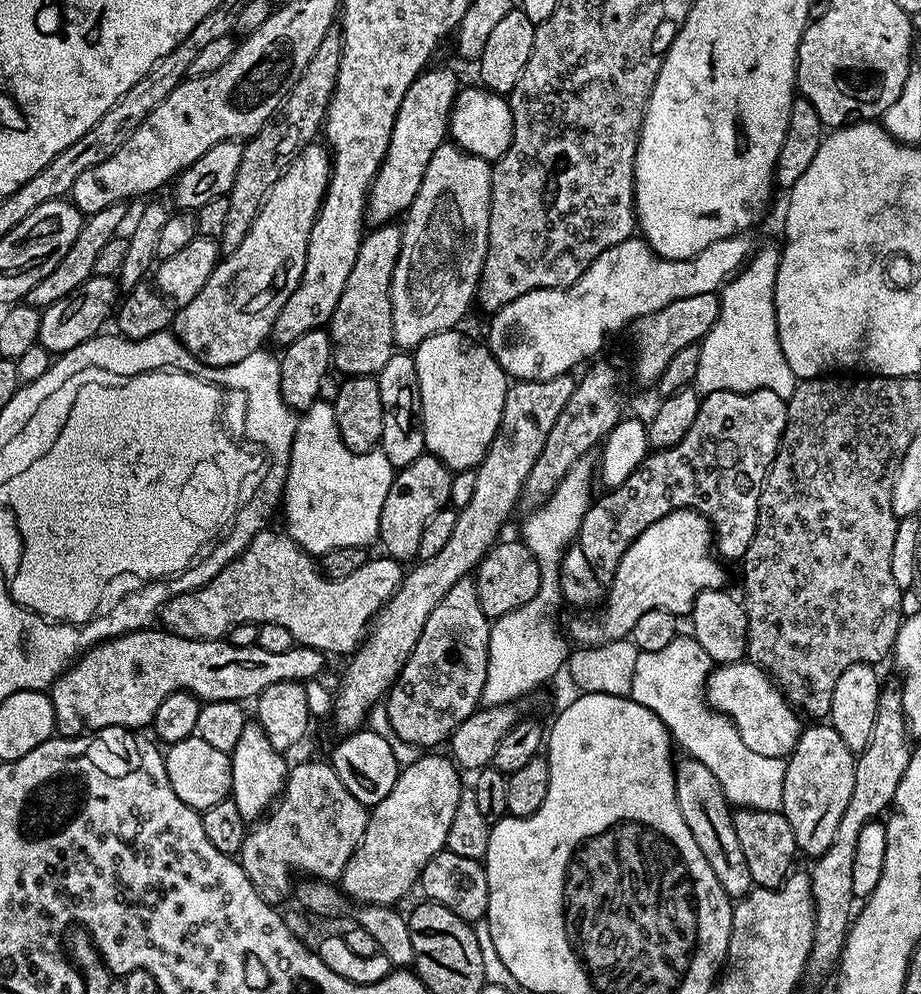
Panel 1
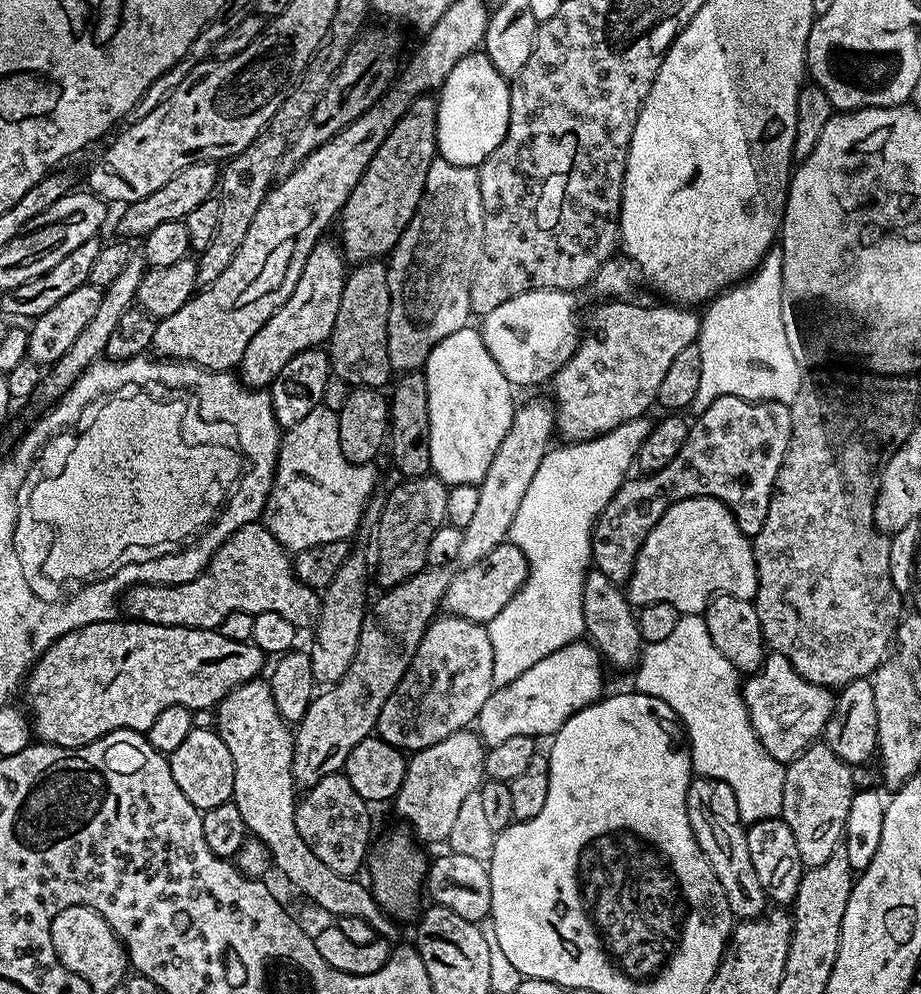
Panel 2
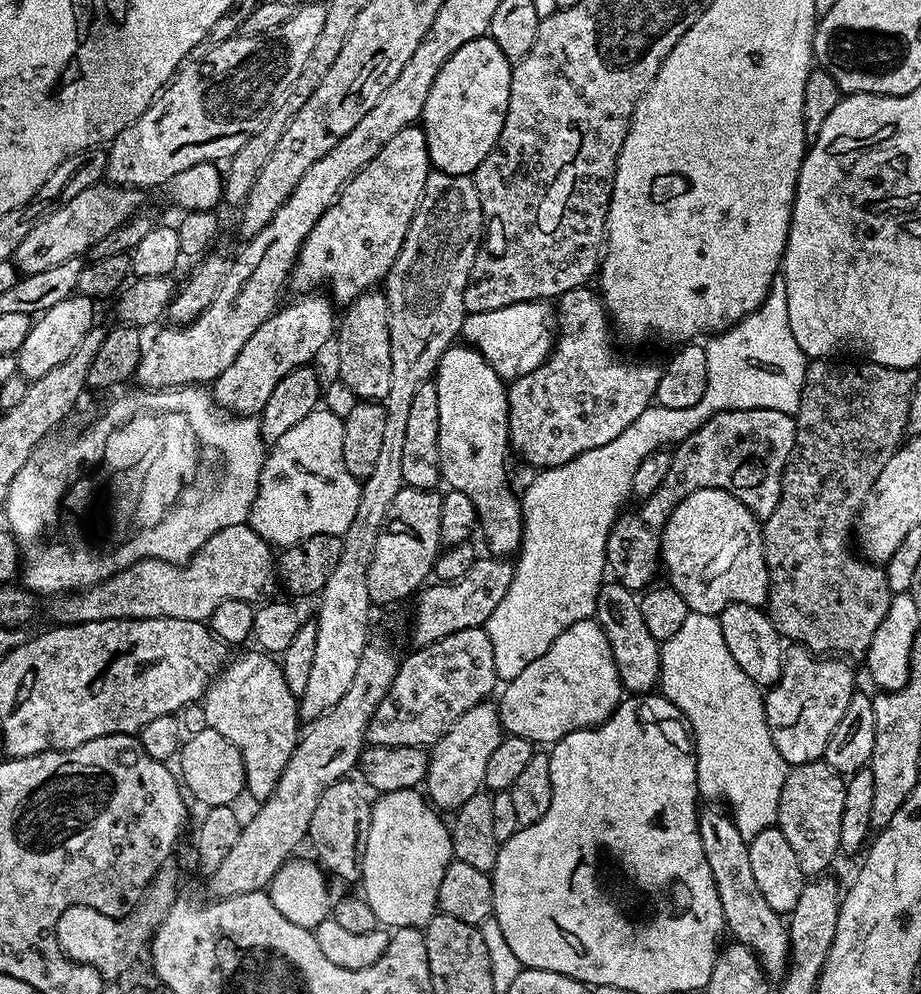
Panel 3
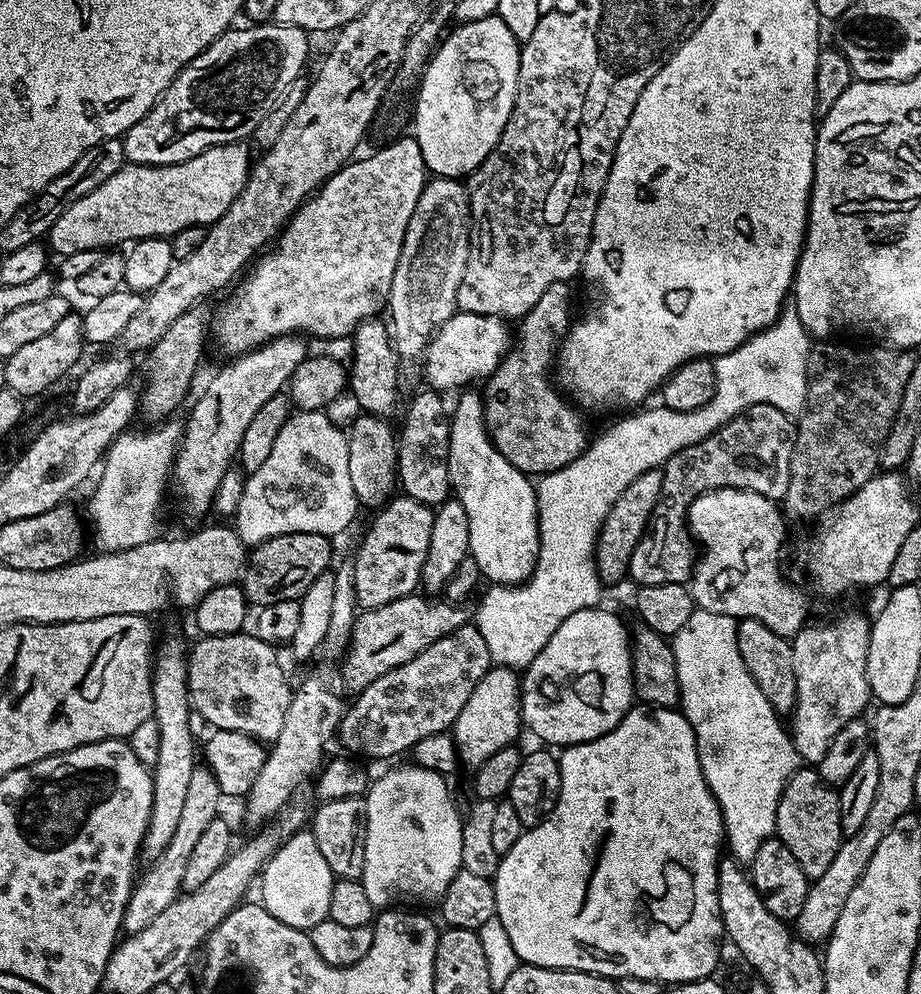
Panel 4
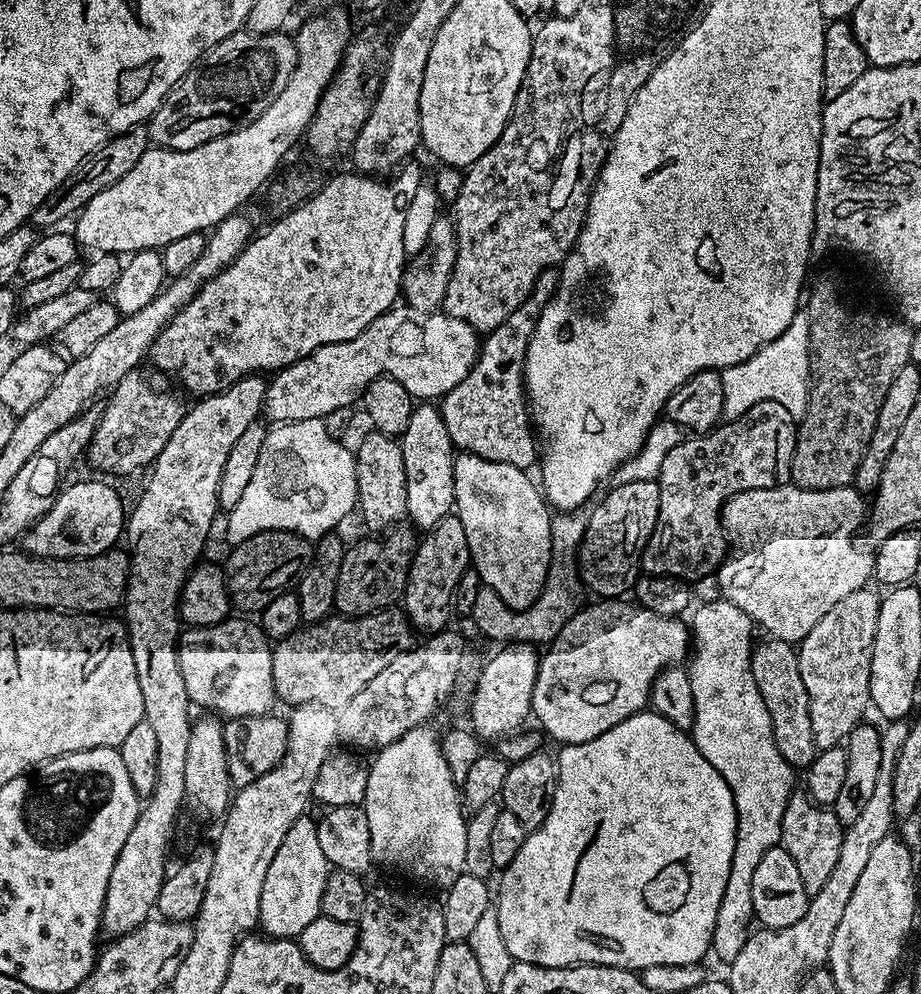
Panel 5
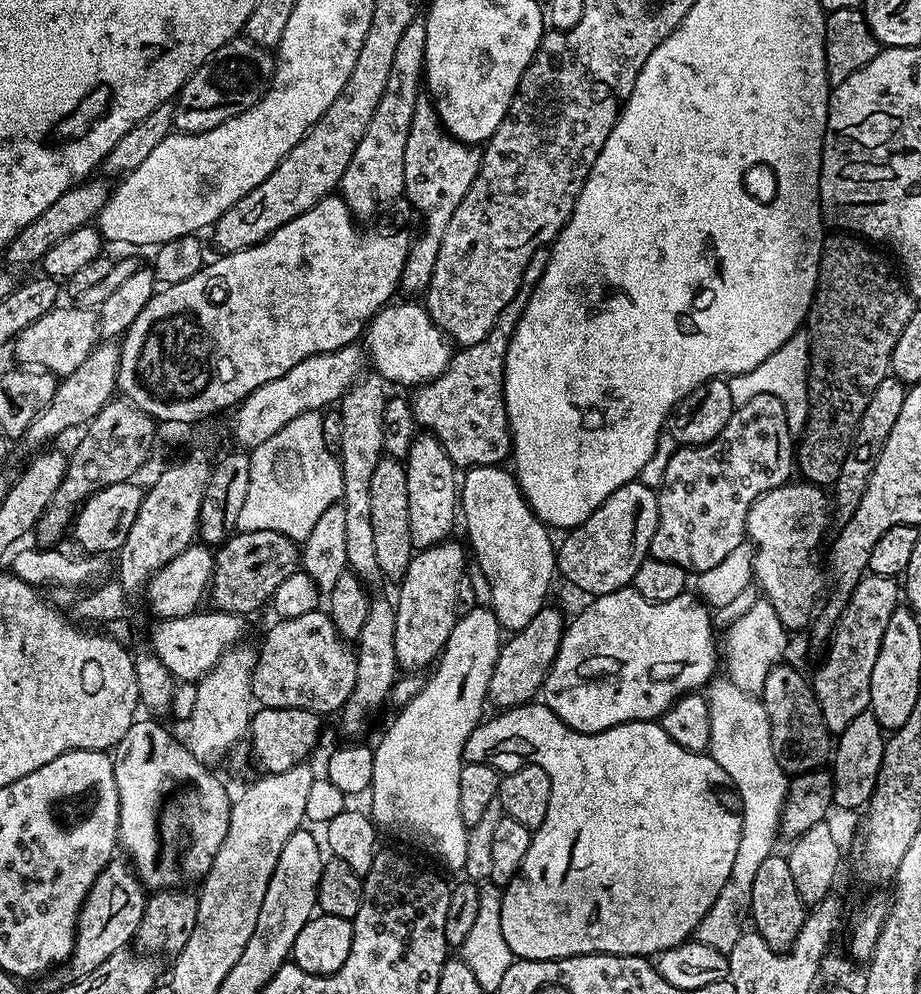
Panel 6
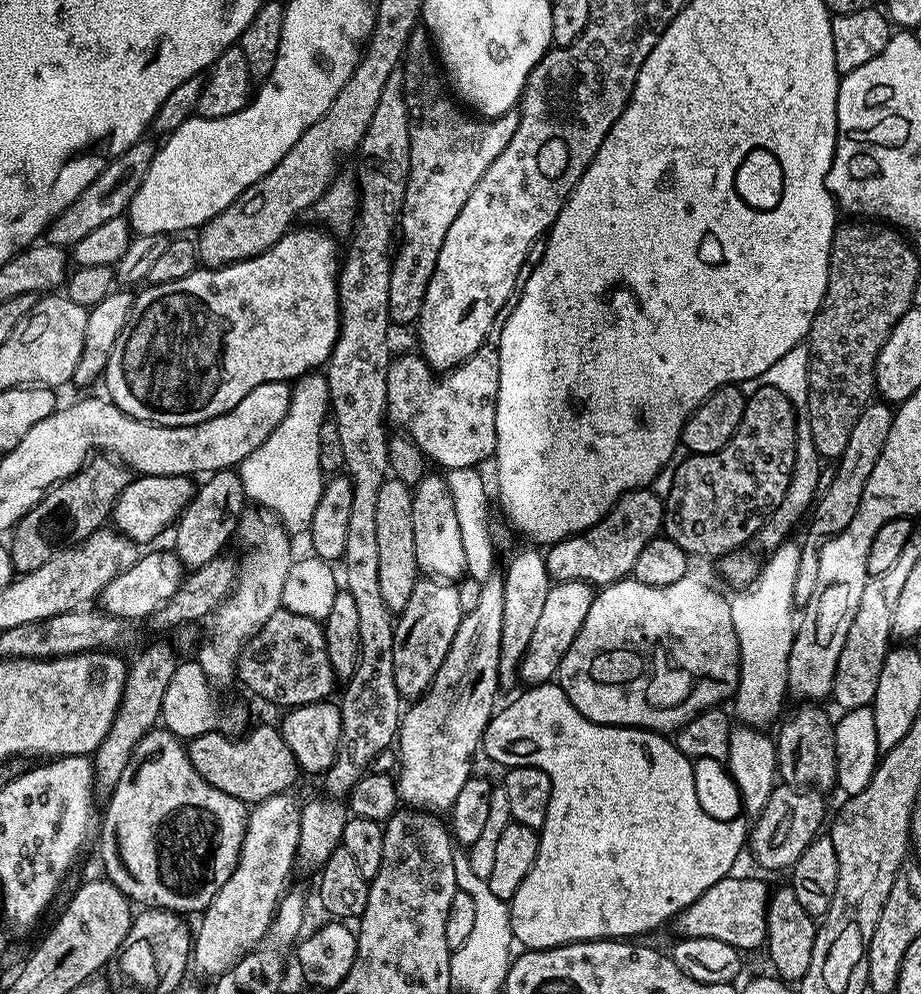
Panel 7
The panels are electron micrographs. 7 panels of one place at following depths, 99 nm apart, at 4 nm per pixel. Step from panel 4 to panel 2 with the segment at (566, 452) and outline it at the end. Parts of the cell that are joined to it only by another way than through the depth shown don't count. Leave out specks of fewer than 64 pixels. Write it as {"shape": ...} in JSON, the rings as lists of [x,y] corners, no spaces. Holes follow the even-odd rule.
{"shape":[[[612,298],[592,312],[592,321],[587,321],[586,331],[581,335],[576,353],[556,372],[550,381],[551,399],[556,413],[555,431],[564,442],[593,440],[614,431],[622,422],[639,420],[648,407],[656,404],[656,391],[670,362],[686,346],[697,343],[700,339],[699,311],[688,306],[677,306],[671,302],[659,302],[653,308],[644,304],[628,304],[627,299]]]}

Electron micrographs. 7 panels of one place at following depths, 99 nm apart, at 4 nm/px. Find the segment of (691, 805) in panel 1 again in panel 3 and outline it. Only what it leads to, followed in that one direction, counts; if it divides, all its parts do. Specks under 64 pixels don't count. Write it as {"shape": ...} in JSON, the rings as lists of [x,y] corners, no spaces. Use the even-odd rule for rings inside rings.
{"shape":[[[708,802],[699,809],[702,850],[706,850],[706,862],[710,862],[710,874],[714,874],[714,886],[718,890],[718,902],[722,902],[725,929],[732,932],[731,939],[745,944],[764,968],[769,978],[783,977],[788,970],[788,926],[785,917],[770,910],[770,905],[758,890],[754,870],[750,867],[748,841],[738,834],[736,823],[720,802]]]}

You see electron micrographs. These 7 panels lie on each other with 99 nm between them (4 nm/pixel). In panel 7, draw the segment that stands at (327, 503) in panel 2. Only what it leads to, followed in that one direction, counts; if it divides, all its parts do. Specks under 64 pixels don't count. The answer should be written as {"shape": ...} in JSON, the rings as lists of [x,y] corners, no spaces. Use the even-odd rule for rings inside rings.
{"shape":[[[324,374],[301,376],[291,385],[292,397],[286,418],[274,426],[274,434],[240,463],[245,497],[257,509],[272,512],[289,533],[303,533],[314,518],[318,498],[326,483],[326,473],[318,462],[320,431],[330,416],[328,378]]]}

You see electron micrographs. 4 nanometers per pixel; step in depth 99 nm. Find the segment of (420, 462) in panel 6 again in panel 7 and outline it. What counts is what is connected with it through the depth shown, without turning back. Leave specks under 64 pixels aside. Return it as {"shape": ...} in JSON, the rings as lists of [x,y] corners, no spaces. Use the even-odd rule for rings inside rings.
{"shape":[[[425,474],[412,488],[412,520],[414,525],[414,558],[418,558],[418,566],[425,577],[445,582],[456,582],[466,573],[466,553],[462,544],[461,527],[458,526],[457,511],[450,494],[445,477]]]}

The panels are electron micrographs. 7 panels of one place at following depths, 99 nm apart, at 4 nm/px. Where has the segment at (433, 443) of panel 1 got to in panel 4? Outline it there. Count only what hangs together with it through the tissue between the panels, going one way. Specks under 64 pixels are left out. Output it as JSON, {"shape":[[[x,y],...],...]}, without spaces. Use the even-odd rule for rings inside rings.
{"shape":[[[476,390],[461,391],[457,395],[461,396],[456,400],[456,409],[451,409],[450,412],[450,427],[448,429],[448,482],[455,499],[460,500],[462,507],[466,509],[466,522],[470,522],[468,555],[474,558],[474,562],[478,562],[478,570],[481,577],[492,584],[515,586],[523,584],[525,580],[532,577],[532,572],[536,568],[536,559],[540,556],[540,516],[536,513],[536,488],[533,481],[525,473],[519,472],[517,468],[510,466],[510,462],[506,462],[506,458],[502,458],[502,454],[496,449],[491,438],[488,437],[488,430],[484,426],[484,402],[481,393],[479,391],[472,391]]]}

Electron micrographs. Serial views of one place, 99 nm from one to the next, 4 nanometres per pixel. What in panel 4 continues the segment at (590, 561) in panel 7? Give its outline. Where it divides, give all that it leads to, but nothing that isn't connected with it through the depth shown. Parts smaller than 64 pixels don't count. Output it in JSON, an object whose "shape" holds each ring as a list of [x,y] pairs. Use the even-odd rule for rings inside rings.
{"shape":[[[655,468],[646,470],[610,506],[610,514],[606,514],[606,522],[600,527],[600,535],[596,537],[596,569],[600,575],[601,585],[616,584],[620,579],[628,576],[630,558],[634,550],[640,545],[644,531],[655,514],[655,507],[658,506],[663,488],[663,471]]]}

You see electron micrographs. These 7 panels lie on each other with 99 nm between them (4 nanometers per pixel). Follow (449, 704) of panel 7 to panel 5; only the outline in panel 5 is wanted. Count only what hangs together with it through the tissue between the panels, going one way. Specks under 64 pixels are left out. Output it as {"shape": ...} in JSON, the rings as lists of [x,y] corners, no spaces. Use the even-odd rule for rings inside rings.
{"shape":[[[432,726],[415,728],[406,734],[402,734],[402,738],[398,738],[398,742],[394,742],[390,746],[379,749],[375,753],[376,761],[371,761],[368,774],[369,781],[366,784],[365,798],[362,803],[364,813],[366,814],[366,822],[370,822],[370,846],[372,847],[372,859],[377,865],[385,864],[388,868],[397,868],[400,872],[409,872],[412,876],[417,876],[420,880],[429,880],[432,884],[437,884],[440,890],[447,890],[454,883],[457,876],[464,871],[464,863],[466,862],[466,816],[462,811],[462,801],[460,798],[460,789],[452,781],[450,774],[450,766],[446,766],[446,758],[440,749],[441,733],[435,732]]]}

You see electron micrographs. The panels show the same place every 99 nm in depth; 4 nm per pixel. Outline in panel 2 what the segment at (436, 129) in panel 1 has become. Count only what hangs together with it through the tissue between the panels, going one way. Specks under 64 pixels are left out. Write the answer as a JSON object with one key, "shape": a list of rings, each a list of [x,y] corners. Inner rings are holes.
{"shape":[[[431,95],[419,96],[394,130],[390,130],[386,142],[378,146],[378,154],[374,154],[370,166],[362,174],[358,186],[354,186],[350,198],[346,198],[339,214],[338,243],[349,261],[374,260],[391,253],[410,218],[414,218],[426,186],[426,174],[437,156],[436,101]]]}

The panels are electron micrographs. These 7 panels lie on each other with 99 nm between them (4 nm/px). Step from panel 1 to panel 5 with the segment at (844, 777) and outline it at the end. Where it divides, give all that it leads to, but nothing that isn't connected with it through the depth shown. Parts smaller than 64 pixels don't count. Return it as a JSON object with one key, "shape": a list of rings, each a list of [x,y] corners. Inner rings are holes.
{"shape":[[[794,794],[788,800],[782,814],[782,834],[780,844],[794,858],[798,866],[798,875],[802,877],[802,886],[806,886],[809,897],[818,894],[824,883],[830,879],[834,865],[838,863],[838,854],[842,850],[842,838],[845,825],[841,824],[831,807],[815,804],[807,794]]]}

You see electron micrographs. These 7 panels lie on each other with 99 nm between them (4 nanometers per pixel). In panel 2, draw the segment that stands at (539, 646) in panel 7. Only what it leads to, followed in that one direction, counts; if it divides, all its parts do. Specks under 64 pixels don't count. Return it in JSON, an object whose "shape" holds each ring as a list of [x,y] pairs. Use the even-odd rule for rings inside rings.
{"shape":[[[465,730],[450,734],[442,742],[434,742],[434,746],[411,753],[406,778],[394,798],[394,805],[397,814],[421,841],[447,841],[462,801],[477,792],[486,779],[485,751],[486,745],[479,735],[475,731]]]}

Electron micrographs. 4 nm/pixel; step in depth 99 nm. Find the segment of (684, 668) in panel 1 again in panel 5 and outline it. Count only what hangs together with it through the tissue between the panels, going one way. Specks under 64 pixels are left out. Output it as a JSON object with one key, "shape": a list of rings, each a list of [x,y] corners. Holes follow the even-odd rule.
{"shape":[[[723,598],[708,600],[690,619],[690,663],[687,665],[690,686],[694,689],[694,722],[690,729],[692,741],[698,750],[726,778],[730,790],[734,794],[736,807],[736,841],[734,842],[734,862],[730,862],[730,878],[726,878],[726,890],[722,894],[722,902],[718,906],[718,918],[714,918],[714,934],[712,935],[711,955],[723,962],[731,962],[738,958],[742,946],[748,941],[750,929],[754,924],[750,885],[754,883],[754,869],[762,862],[762,854],[766,850],[780,844],[782,834],[782,814],[786,810],[788,800],[794,795],[792,776],[794,769],[788,765],[786,758],[778,754],[778,746],[774,746],[774,734],[770,726],[770,714],[766,714],[766,702],[762,702],[762,694],[758,694],[758,686],[752,673],[752,631],[754,625],[746,614],[746,610],[738,610],[734,602]]]}

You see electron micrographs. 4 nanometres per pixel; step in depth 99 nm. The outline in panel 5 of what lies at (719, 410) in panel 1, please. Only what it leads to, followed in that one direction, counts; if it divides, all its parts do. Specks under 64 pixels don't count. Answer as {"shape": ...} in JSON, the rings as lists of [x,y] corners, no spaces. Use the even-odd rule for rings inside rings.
{"shape":[[[767,400],[750,406],[738,419],[721,423],[707,434],[681,439],[680,444],[666,454],[657,479],[659,518],[643,550],[641,571],[650,576],[678,577],[685,582],[708,575],[711,577],[723,564],[730,547],[720,521],[725,502],[734,493],[773,488],[791,477],[797,427],[797,421],[793,420],[786,406],[778,406],[778,402]]]}

